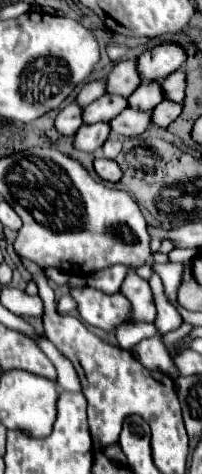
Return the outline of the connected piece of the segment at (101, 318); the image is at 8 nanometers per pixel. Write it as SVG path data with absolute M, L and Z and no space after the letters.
M69 287L69 291L77 303L81 319L89 325L113 331L119 323L129 321L131 307L121 293L107 295L93 287Z

